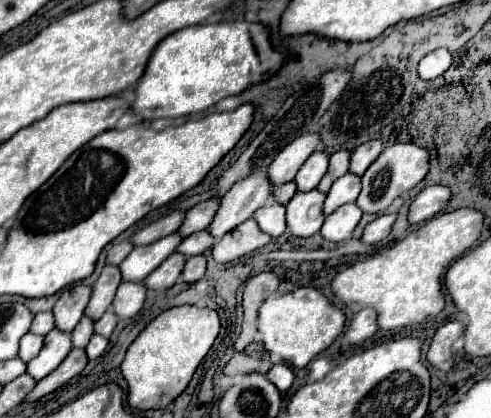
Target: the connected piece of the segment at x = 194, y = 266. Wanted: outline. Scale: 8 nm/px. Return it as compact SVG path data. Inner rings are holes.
M199 254L199 256L191 256L185 264L185 270L183 270L183 280L193 284L197 282L201 276L205 274L205 256Z

